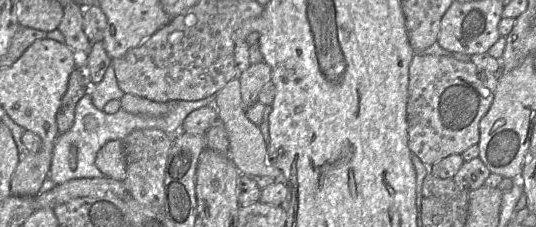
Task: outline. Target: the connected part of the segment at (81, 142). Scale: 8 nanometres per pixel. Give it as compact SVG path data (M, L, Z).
M109 65L103 79L96 85L90 86L90 91L86 93L75 106L75 115L72 126L64 133L57 136L56 141L68 138L65 141L67 153L72 146L77 148L77 155L71 156L71 160L76 163L76 169L72 169L74 178L93 178L105 176L96 166L95 159L100 148L110 140L123 140L129 133L137 129L159 129L169 136L174 136L182 129L182 124L189 113L192 111L211 105L216 109L216 95L195 101L168 101L169 112L164 116L148 116L142 114L132 114L124 109L116 113L107 114L103 111L106 103L113 99L118 99L125 94L119 87L115 70Z

